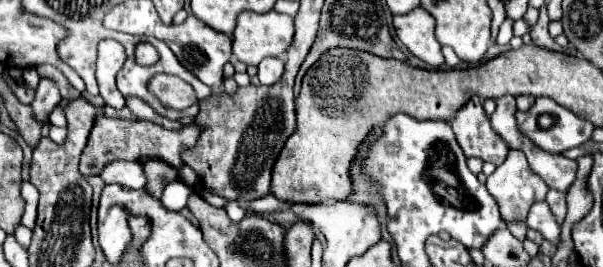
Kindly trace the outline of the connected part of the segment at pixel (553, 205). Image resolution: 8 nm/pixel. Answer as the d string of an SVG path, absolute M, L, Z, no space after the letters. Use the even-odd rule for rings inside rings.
M549 190L545 202L549 204L549 208L555 212L559 224L565 220L565 194L559 190Z

